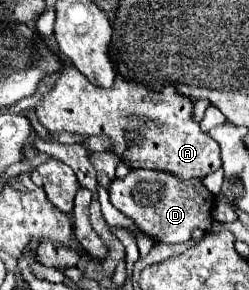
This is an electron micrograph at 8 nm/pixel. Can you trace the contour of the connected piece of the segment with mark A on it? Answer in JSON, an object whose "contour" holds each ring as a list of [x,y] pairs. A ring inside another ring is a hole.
{"contour":[[[63,63],[61,73],[57,73],[55,85],[47,91],[43,105],[35,109],[35,115],[43,127],[47,127],[51,141],[57,141],[57,131],[73,131],[81,135],[109,135],[115,143],[115,153],[131,163],[131,169],[161,169],[175,177],[205,177],[221,167],[219,145],[209,135],[203,133],[199,123],[191,117],[193,101],[179,95],[173,85],[155,93],[139,83],[127,83],[123,77],[115,79],[115,85],[101,89],[89,83],[71,63]],[[143,115],[151,125],[139,125],[133,117]],[[125,133],[135,133],[141,137],[139,147],[127,149]]]}

